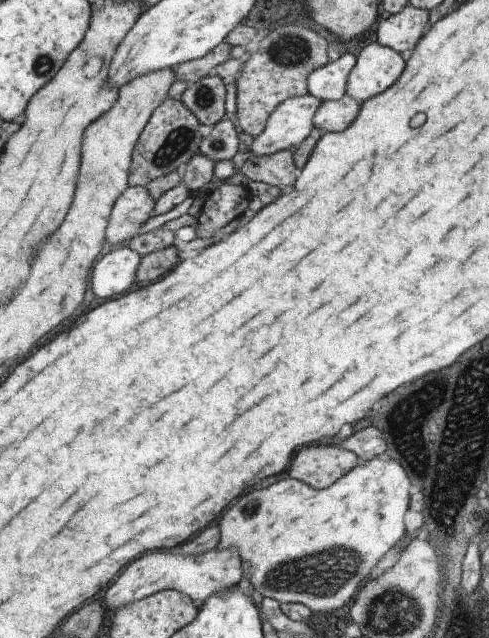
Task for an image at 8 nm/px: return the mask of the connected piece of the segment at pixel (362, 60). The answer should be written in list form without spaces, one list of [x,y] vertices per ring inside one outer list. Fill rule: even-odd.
[[[377,42],[361,48],[348,73],[345,93],[362,104],[370,96],[392,86],[404,68],[404,60],[398,54]]]

